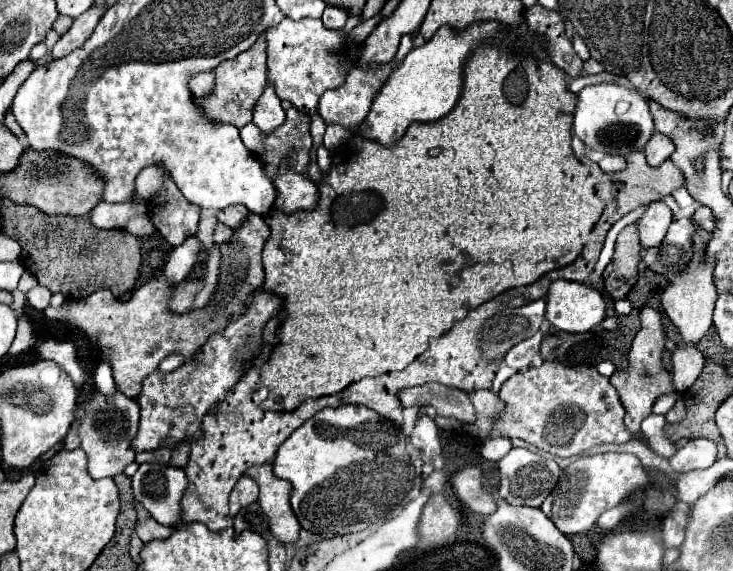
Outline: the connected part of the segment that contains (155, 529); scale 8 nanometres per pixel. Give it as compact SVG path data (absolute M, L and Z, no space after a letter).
M153 518L137 524L137 536L143 540L143 542L153 542L153 540L165 540L171 536L173 528L169 526L163 526L163 524L157 524Z

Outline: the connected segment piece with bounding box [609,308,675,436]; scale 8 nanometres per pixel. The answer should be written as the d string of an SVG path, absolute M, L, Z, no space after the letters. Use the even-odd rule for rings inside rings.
M641 308L641 328L637 336L633 338L633 344L627 354L627 370L615 370L615 374L609 378L611 384L617 388L617 394L621 398L621 404L625 406L625 426L627 430L637 436L641 432L641 422L651 414L651 408L657 398L675 392L673 386L673 376L669 370L663 368L663 350L665 350L665 334L663 334L663 324L661 316L653 308Z

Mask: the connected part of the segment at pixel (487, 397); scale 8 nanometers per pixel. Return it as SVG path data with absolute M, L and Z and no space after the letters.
M479 390L471 394L471 402L475 406L475 414L477 414L477 422L475 428L479 430L481 438L489 438L491 428L495 422L491 422L495 416L499 416L505 410L503 400L493 394L491 390Z

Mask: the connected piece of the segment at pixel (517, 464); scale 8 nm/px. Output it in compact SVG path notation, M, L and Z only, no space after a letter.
M511 448L511 452L499 460L499 476L501 476L499 496L515 506L539 508L543 504L543 500L551 494L551 488L555 488L559 474L561 474L561 470L555 464L555 460L545 458L541 454L525 450L525 448Z

